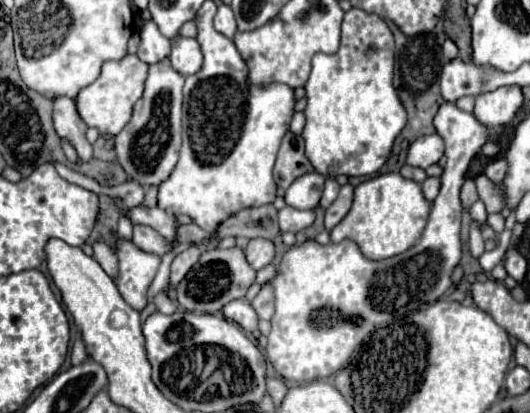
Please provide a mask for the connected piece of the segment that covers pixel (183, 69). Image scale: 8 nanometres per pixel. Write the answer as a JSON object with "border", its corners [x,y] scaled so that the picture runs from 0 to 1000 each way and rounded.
{"border":[[[334,87],[323,97],[323,107],[326,107],[326,121],[319,131],[319,145],[323,145],[326,165],[345,184],[360,184],[360,179],[375,174],[375,165],[383,155],[383,131],[379,131],[375,102],[368,92]]]}

